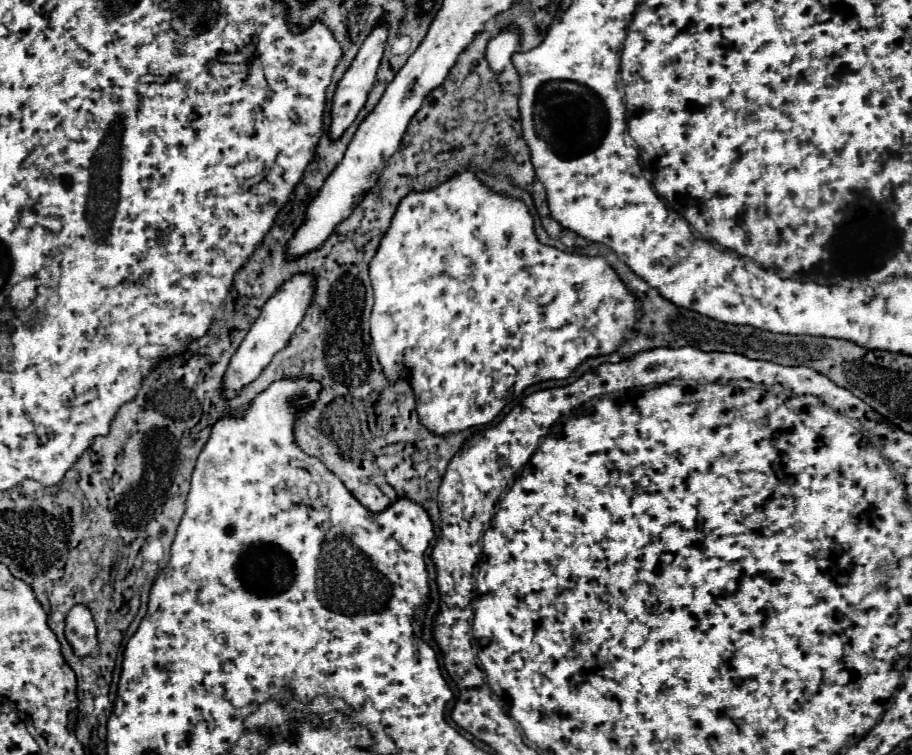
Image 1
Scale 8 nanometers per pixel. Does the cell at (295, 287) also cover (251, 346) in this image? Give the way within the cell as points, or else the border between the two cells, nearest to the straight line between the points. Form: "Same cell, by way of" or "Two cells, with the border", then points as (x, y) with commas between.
Same cell, by way of (250, 343)

